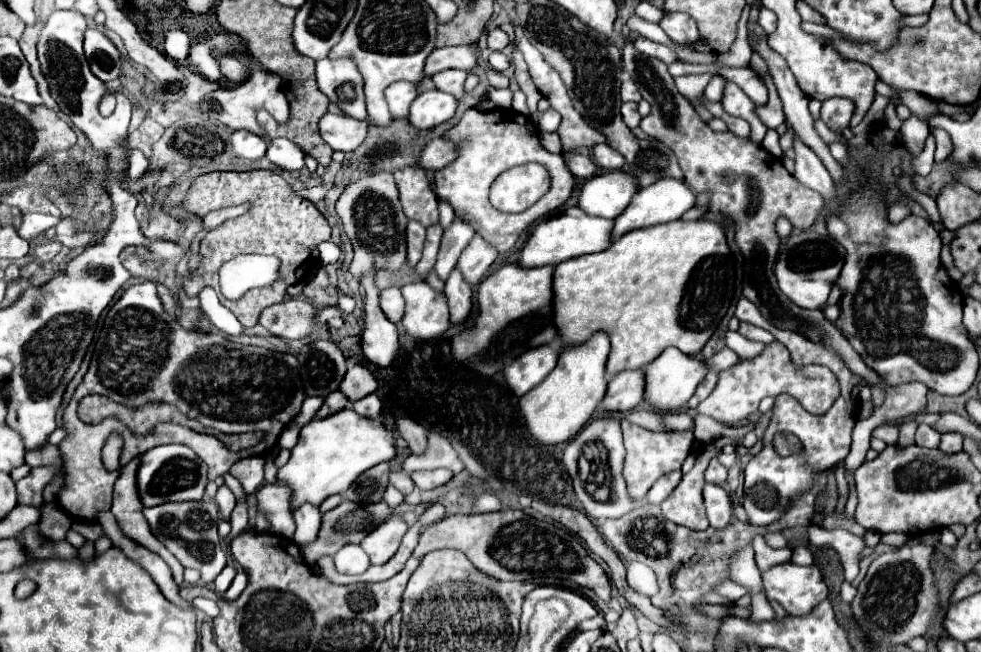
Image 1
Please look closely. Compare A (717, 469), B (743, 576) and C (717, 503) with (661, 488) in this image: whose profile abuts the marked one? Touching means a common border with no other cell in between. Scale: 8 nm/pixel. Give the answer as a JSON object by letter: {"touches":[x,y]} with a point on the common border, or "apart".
{"A":"apart","B":"apart","C":"apart"}

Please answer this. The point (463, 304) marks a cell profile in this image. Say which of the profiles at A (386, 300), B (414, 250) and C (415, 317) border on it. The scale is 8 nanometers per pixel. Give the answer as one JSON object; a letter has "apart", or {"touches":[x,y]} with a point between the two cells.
{"A":"apart","B":"apart","C":{"touches":[448,307]}}

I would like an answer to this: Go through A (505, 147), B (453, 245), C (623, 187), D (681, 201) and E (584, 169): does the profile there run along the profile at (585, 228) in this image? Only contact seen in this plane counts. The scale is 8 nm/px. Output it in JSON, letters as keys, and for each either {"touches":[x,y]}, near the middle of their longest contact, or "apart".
{"A":{"touches":[541,219]},"B":"apart","C":{"touches":[593,214]},"D":{"touches":[613,229]},"E":"apart"}

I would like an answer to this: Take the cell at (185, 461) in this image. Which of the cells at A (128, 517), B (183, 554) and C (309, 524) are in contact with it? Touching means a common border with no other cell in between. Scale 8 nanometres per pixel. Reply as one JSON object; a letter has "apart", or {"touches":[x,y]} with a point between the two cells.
{"A":{"touches":[136,485]},"B":{"touches":[172,502]},"C":"apart"}

